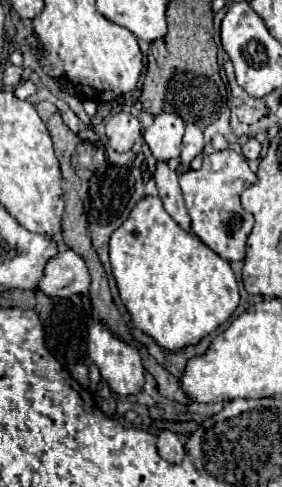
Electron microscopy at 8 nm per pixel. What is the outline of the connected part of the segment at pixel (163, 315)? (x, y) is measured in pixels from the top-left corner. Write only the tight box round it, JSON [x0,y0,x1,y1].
[110,195,240,353]

